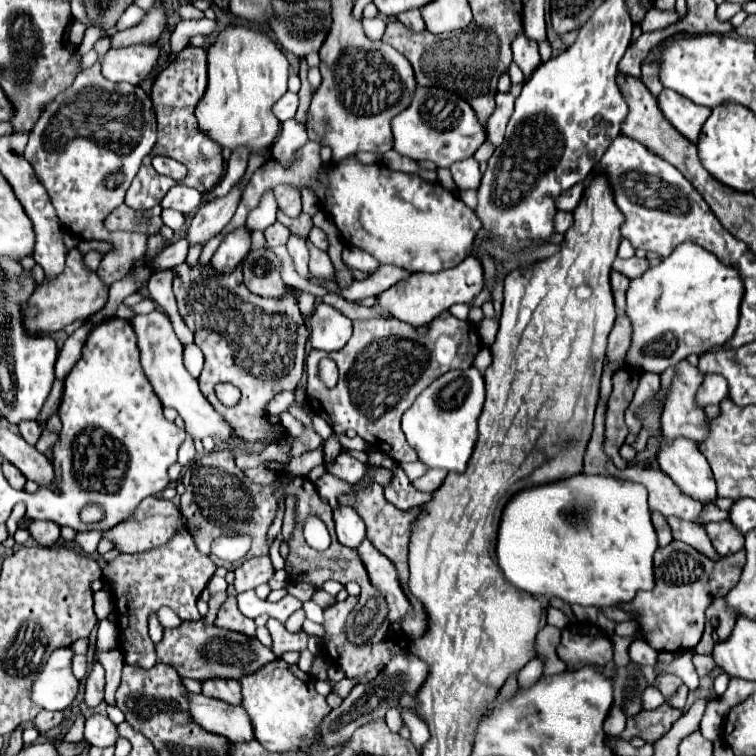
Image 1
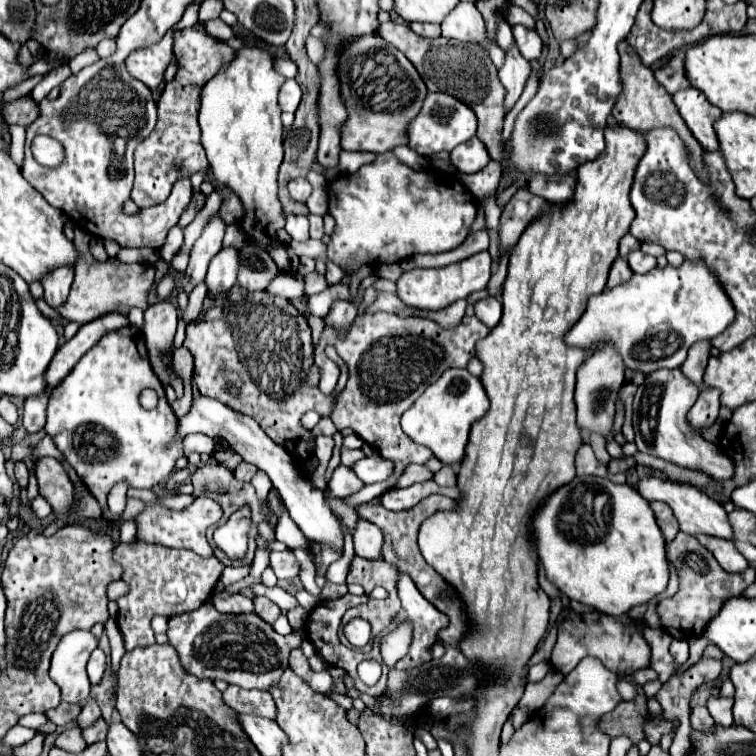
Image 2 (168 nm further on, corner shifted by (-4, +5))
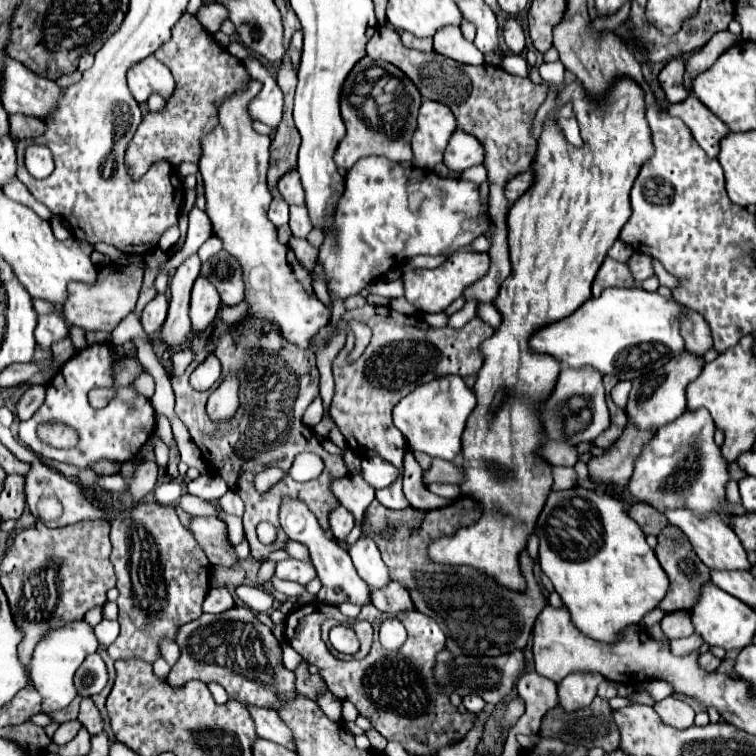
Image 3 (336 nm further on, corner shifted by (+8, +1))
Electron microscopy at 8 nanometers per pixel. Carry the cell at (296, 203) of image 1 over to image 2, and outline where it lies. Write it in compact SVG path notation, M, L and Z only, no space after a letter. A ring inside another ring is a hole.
M298 177L298 179L292 179L292 181L288 183L288 191L290 191L290 197L292 197L294 201L306 203L306 199L308 199L310 193L312 193L312 187L310 187L310 183L308 183L304 177Z

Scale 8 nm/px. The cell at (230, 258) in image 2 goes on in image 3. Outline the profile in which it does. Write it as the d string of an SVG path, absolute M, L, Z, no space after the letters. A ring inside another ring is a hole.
M198 277L192 287L192 301L190 301L190 321L194 335L204 335L220 307L220 297L214 285L204 277Z

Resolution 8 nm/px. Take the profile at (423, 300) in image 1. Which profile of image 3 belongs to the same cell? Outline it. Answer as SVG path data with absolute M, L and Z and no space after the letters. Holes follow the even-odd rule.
M460 249L452 253L440 267L436 269L414 269L404 273L404 289L406 289L406 299L422 313L440 313L444 311L454 299L462 297L462 291L476 283L484 273L488 273L490 257L488 253L476 253L470 249Z

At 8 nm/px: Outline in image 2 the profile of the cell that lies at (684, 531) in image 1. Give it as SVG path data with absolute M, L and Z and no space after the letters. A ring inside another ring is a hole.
M694 535L694 537L700 541L700 545L704 545L716 557L716 561L728 573L742 573L748 567L748 561L736 551L732 541L720 539L720 537L712 537L712 535Z

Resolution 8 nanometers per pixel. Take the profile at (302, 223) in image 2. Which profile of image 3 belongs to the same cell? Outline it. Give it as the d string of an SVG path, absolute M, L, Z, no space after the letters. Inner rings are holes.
M278 191L272 193L272 203L270 203L268 219L270 219L276 227L288 223L288 203L282 199L282 195L280 195Z

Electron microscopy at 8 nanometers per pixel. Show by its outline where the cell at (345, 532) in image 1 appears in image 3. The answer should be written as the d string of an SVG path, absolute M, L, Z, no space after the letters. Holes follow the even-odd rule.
M358 539L358 543L354 543L348 549L354 567L358 571L358 575L372 587L372 589L382 589L384 585L388 585L390 575L388 575L388 567L384 565L380 551L376 547L376 543L372 539Z

